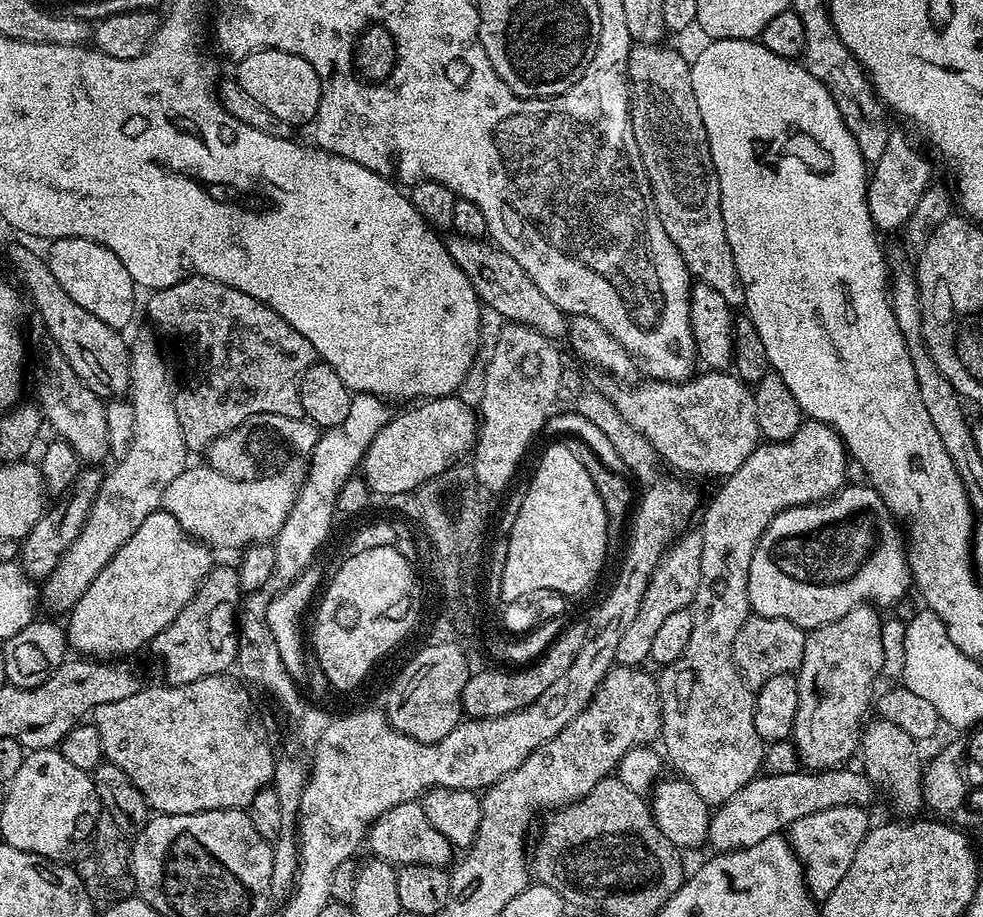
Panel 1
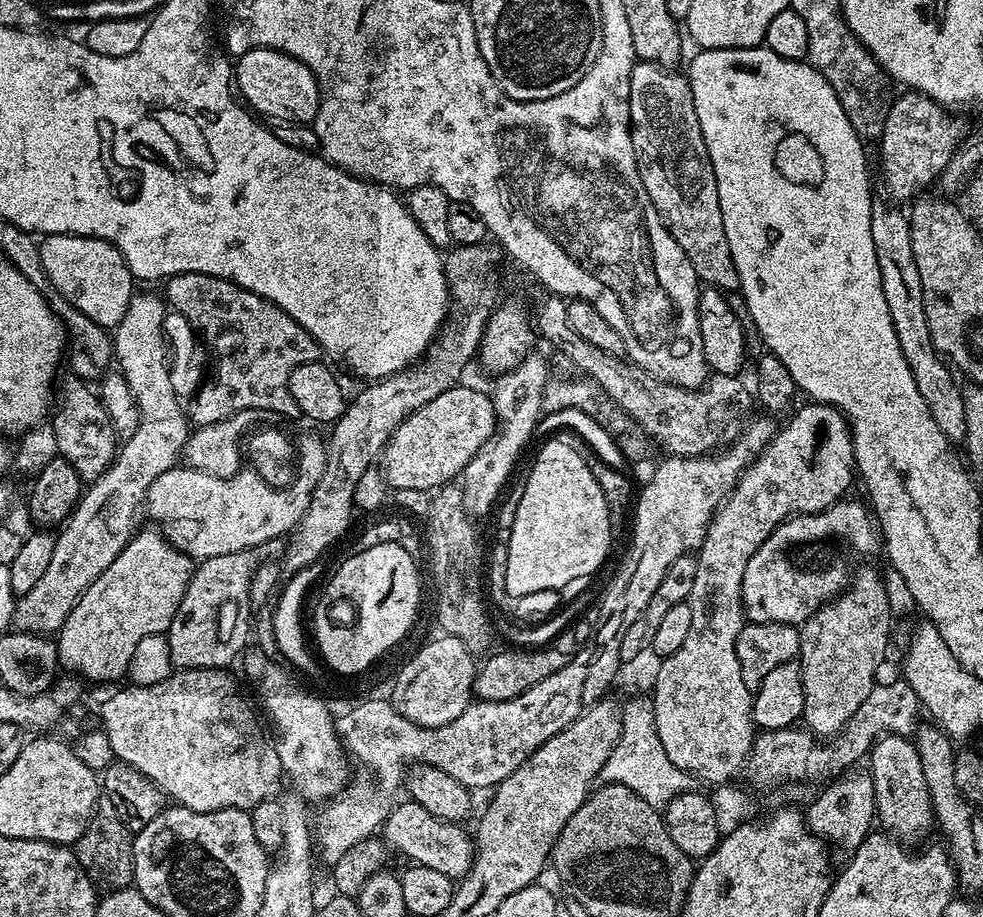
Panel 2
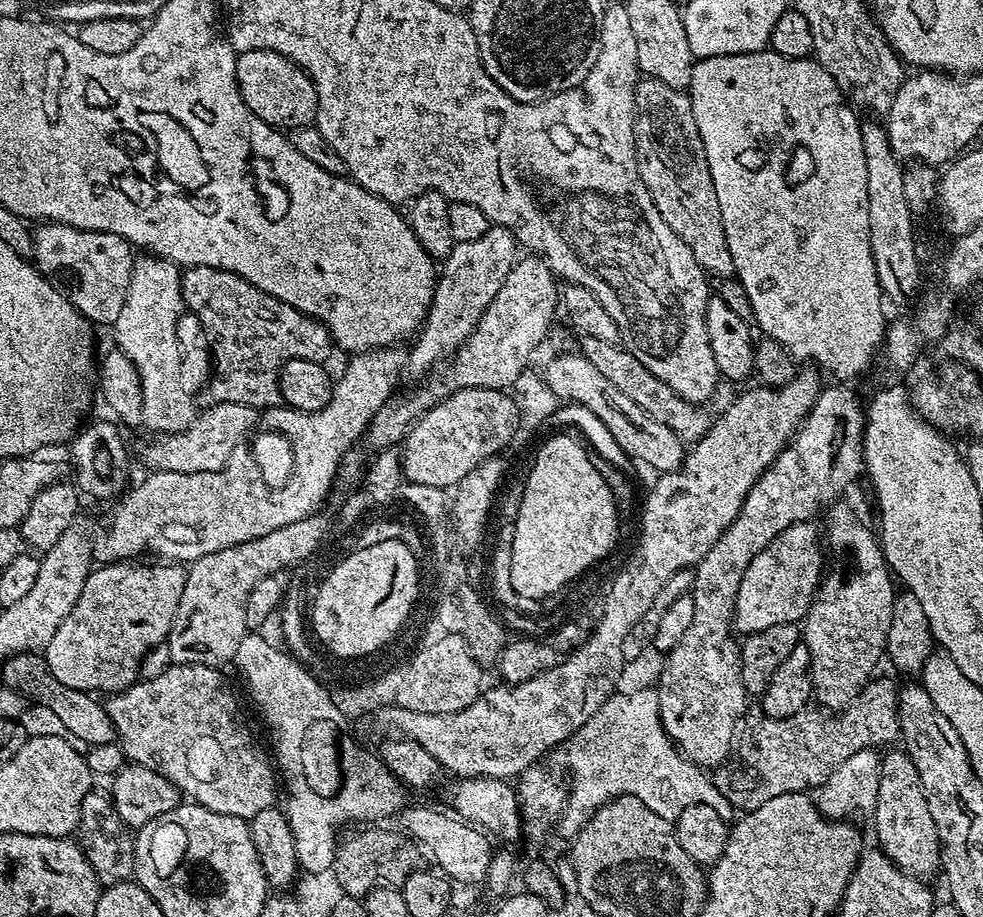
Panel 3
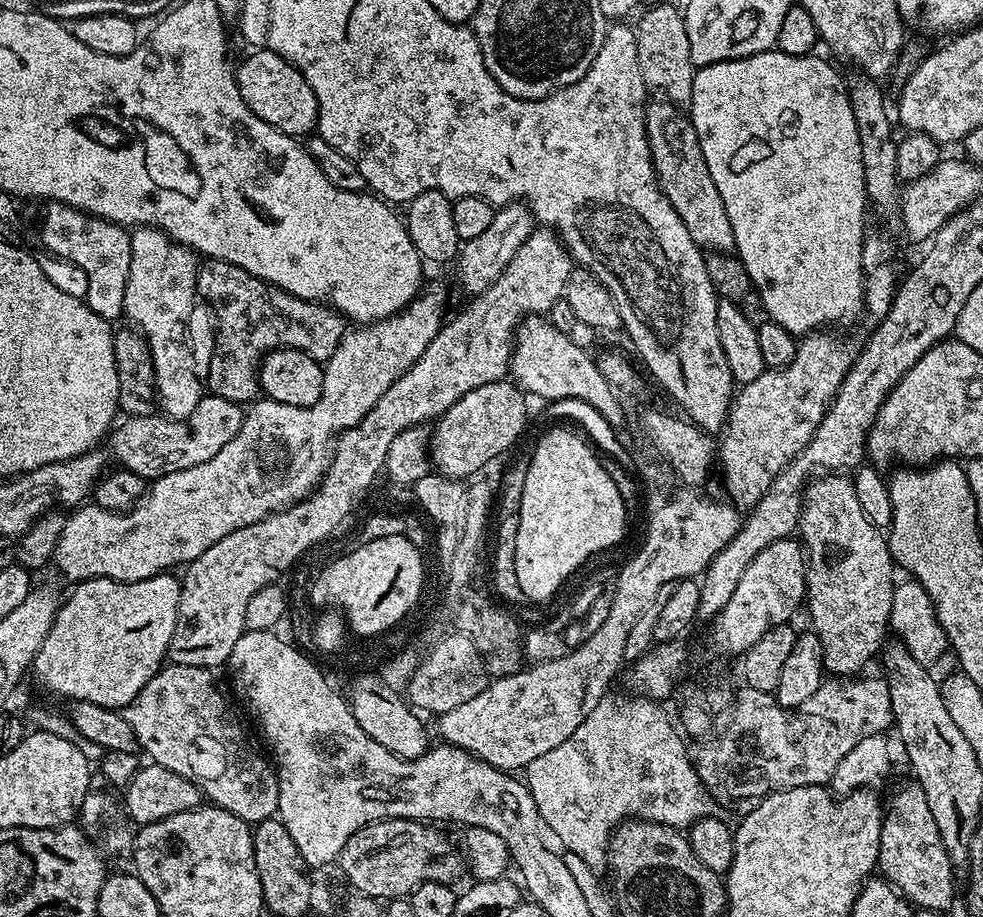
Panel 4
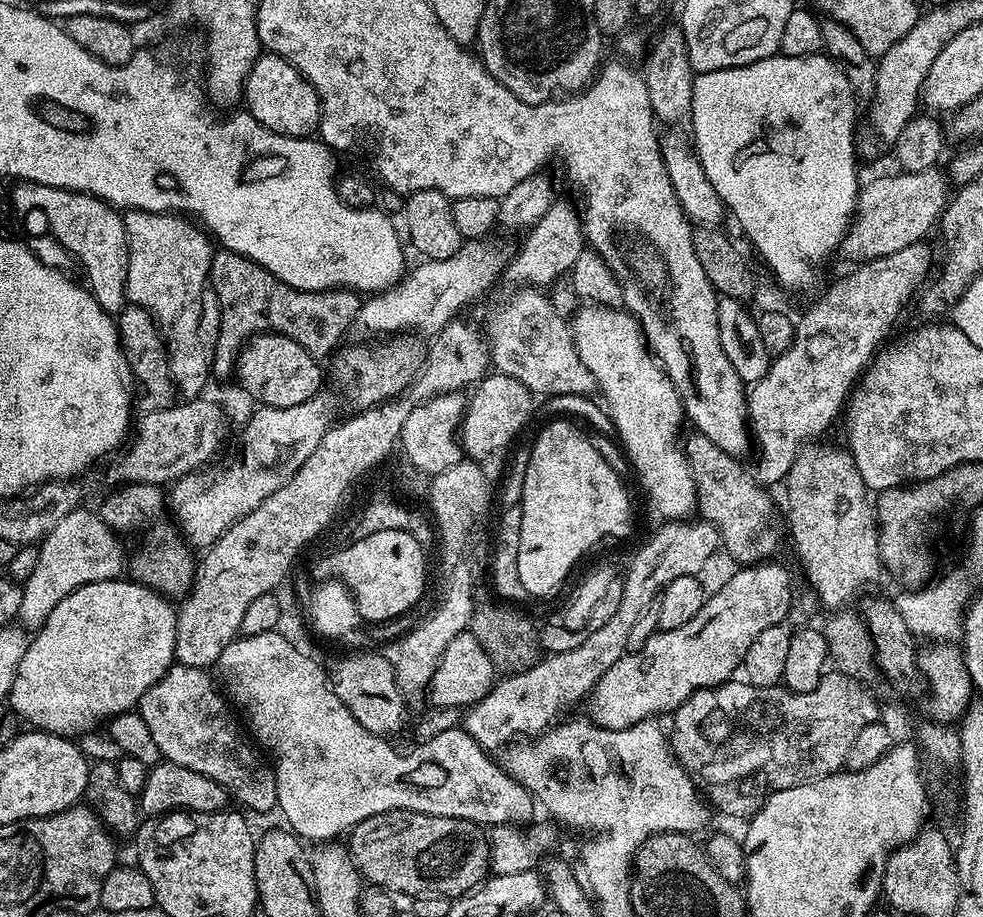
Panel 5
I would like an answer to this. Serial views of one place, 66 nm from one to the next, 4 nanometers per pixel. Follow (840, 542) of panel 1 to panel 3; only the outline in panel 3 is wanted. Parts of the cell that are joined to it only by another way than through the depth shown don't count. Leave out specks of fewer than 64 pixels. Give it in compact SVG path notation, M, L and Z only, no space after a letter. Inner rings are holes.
M805 522L782 530L782 534L778 534L778 538L774 538L774 542L770 542L766 550L762 550L762 554L758 554L758 558L746 566L732 619L737 633L747 634L767 630L770 626L803 621L826 571L822 536L816 533L814 525Z

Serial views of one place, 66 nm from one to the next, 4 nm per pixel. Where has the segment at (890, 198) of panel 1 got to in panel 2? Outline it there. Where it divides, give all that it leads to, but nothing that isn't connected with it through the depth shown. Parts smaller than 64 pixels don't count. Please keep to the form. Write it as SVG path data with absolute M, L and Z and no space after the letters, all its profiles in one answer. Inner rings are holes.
M911 90L903 93L905 96L897 95L892 101L892 108L886 114L886 126L882 130L878 141L880 147L880 168L884 171L884 188L893 196L891 199L911 201L913 198L921 195L924 188L935 181L937 174L950 162L956 147L960 145L962 131L960 124L956 120L951 120L949 113L941 108L935 100L929 96L922 96L918 92Z

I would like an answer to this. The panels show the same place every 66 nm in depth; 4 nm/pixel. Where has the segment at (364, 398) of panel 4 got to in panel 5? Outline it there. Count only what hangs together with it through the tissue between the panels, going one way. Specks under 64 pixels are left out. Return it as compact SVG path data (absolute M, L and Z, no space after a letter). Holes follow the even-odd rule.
M484 240L461 243L458 254L441 260L424 260L383 294L363 301L358 317L359 327L380 334L419 334L431 338L457 319L471 300L476 300L506 268L506 256L496 248L487 248ZM318 394L302 402L302 406L257 407L257 412L249 418L244 428L244 453L240 456L240 464L197 470L171 485L170 512L176 515L175 527L193 549L207 549L223 532L230 530L234 522L270 498L270 494L274 494L274 490L286 483L302 466L302 462L318 450L318 442L322 442L332 427L332 415L336 412L335 402L324 395ZM81 506L67 514L62 522L50 530L43 540L39 541L38 563L30 578L23 581L24 590L22 605L17 619L28 630L38 630L46 618L50 618L50 610L62 602L74 590L94 582L119 580L126 572L126 552L121 537L110 526L106 526L103 515L87 512Z

